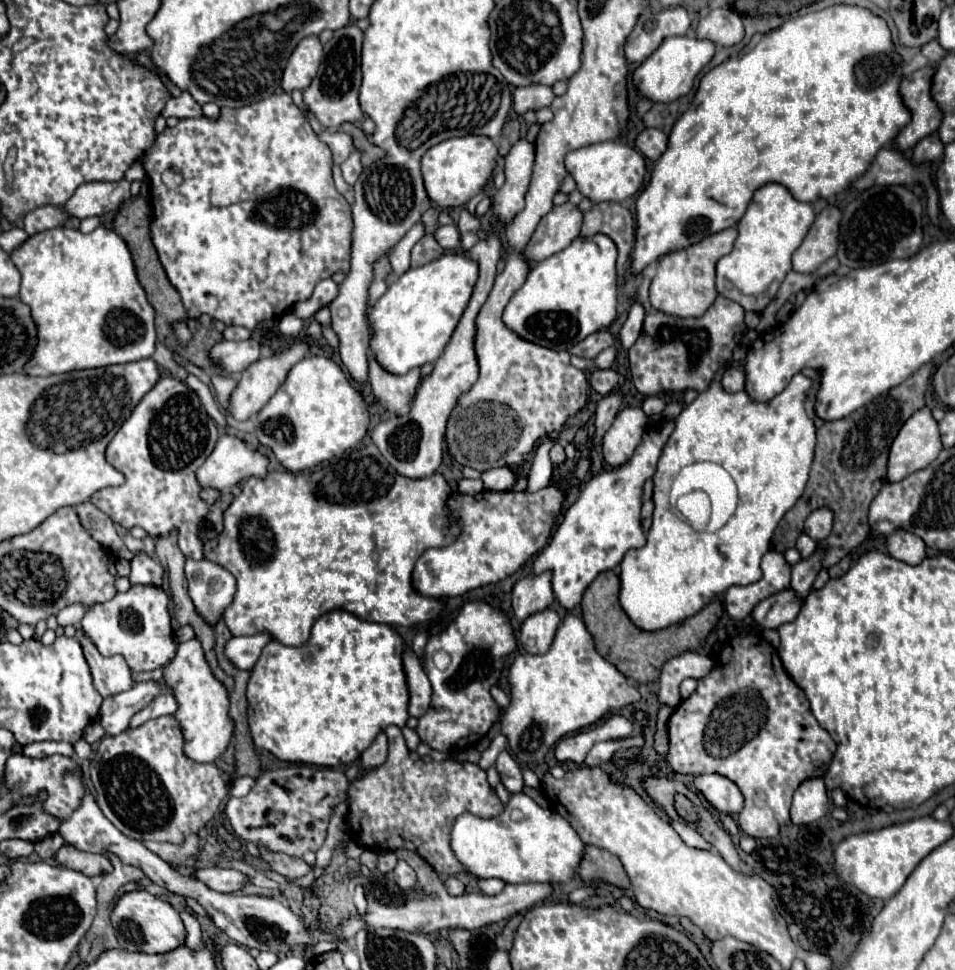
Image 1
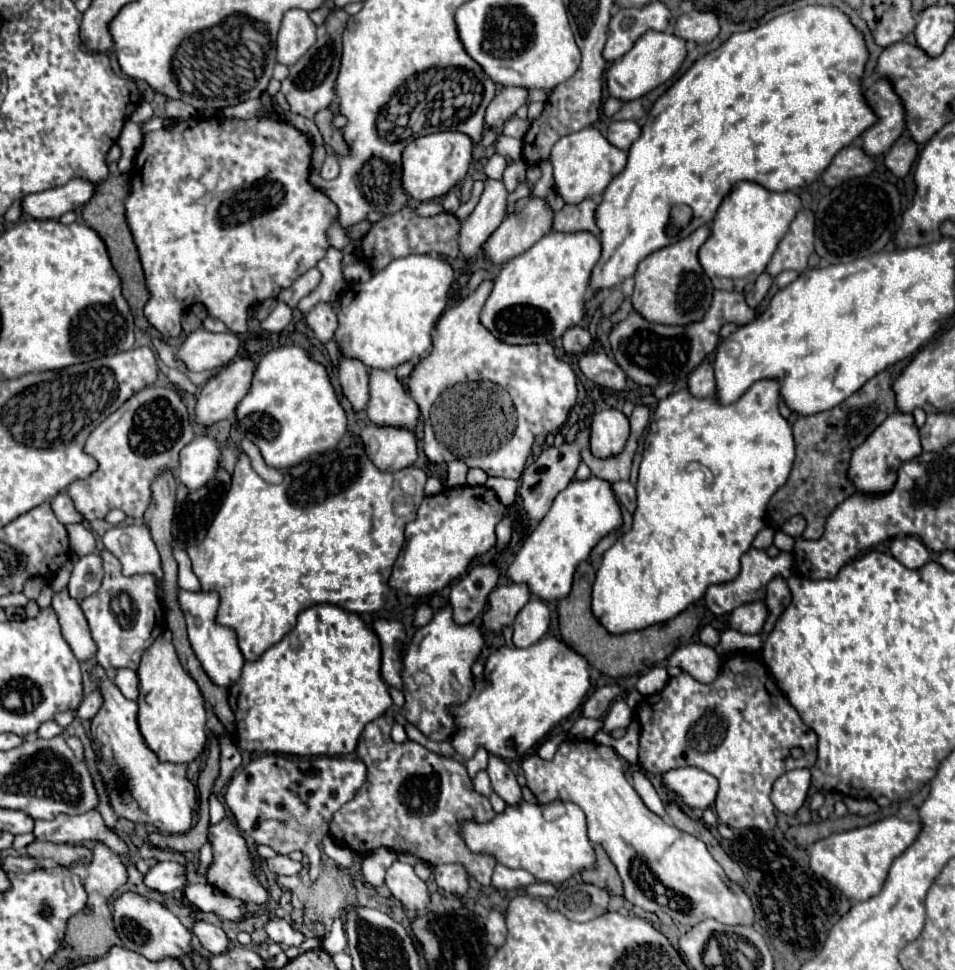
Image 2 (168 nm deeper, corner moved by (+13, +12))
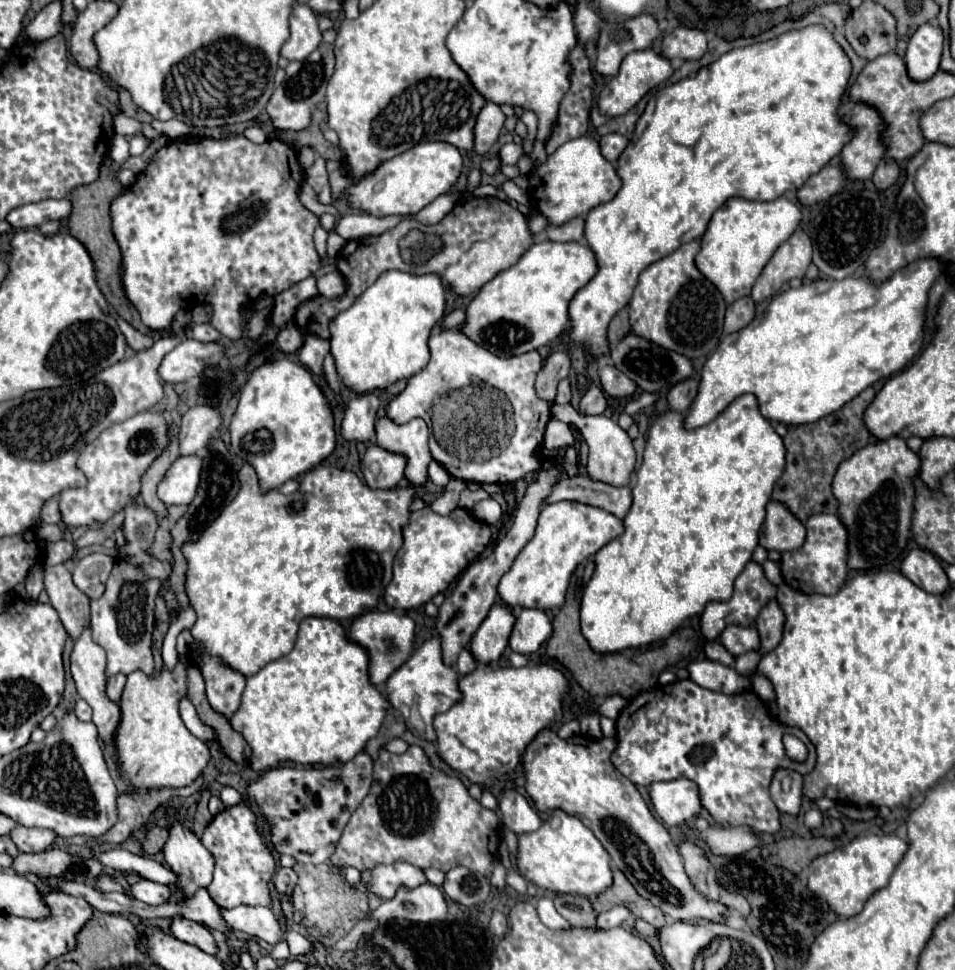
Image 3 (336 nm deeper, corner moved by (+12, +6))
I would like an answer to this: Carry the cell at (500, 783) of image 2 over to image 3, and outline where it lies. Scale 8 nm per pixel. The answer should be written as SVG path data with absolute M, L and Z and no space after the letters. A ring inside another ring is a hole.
M505 791L503 799L499 801L499 811L501 811L503 827L513 831L515 835L531 833L531 831L539 829L539 825L541 825L537 811L517 791Z

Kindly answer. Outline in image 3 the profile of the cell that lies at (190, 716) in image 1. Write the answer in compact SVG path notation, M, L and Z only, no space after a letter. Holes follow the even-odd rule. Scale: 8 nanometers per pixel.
M177 663L173 671L163 669L159 675L147 679L145 673L135 671L127 677L119 699L121 719L115 729L115 757L117 771L135 789L167 789L191 785L209 763L207 745L191 735L179 715L179 699L185 695L187 671Z

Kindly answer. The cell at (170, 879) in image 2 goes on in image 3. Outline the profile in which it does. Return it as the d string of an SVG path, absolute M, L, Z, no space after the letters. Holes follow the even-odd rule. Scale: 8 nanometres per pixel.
M141 879L141 881L131 885L131 895L137 901L143 901L147 905L161 905L171 897L171 891L167 885L159 885L159 883Z

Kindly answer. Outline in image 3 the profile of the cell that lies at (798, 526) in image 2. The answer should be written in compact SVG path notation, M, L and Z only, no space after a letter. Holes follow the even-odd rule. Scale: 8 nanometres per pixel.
M773 499L767 503L767 517L763 529L759 533L759 545L767 551L795 551L805 541L805 527L783 507L783 503L775 503Z

